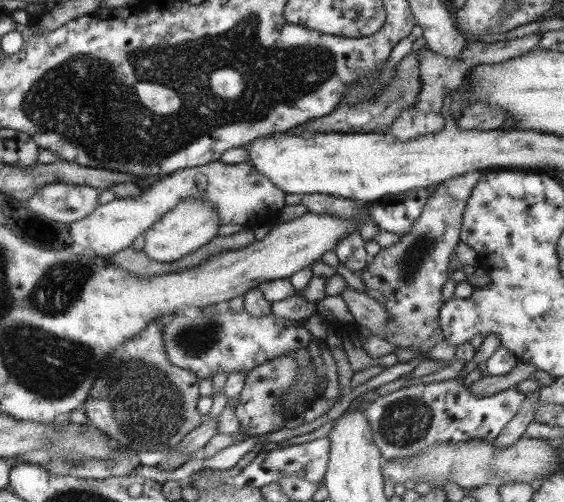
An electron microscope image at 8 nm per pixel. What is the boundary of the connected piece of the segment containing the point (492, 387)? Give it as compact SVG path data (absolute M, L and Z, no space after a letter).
M518 363L508 375L504 377L494 377L494 375L488 375L488 377L472 377L470 379L470 393L474 397L492 397L496 393L502 393L506 389L512 389L516 387L520 381L528 379L532 373L536 371L534 365L530 363Z

